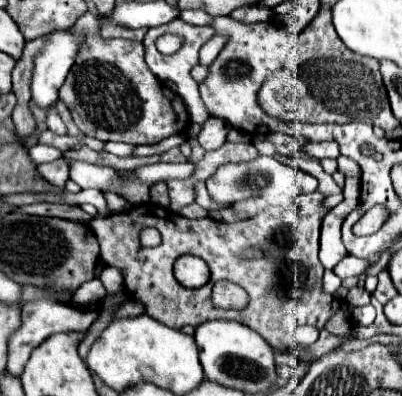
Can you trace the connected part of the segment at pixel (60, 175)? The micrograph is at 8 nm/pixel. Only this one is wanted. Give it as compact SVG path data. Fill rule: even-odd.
M56 159L52 163L44 163L44 165L38 167L38 173L46 181L50 181L52 185L60 185L60 187L70 179L68 177L68 163L66 163L66 159Z

